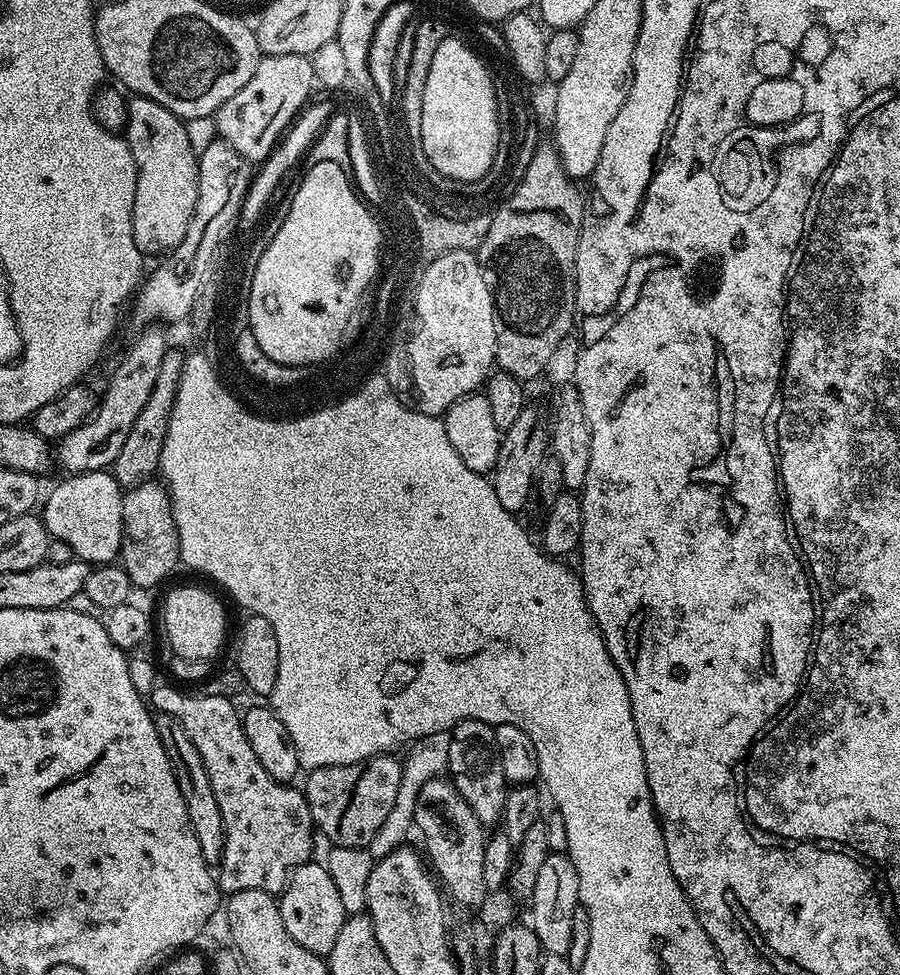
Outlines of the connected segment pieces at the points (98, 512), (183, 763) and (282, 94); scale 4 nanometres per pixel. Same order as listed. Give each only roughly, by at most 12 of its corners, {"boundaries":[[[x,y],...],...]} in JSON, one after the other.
{"boundaries":[[[108,470],[72,474],[44,504],[49,537],[90,566],[124,544]],[[155,717],[198,850],[224,859],[222,810],[182,722]],[[261,55],[214,114],[215,135],[263,162],[309,103],[309,57]]]}

